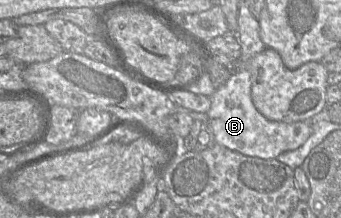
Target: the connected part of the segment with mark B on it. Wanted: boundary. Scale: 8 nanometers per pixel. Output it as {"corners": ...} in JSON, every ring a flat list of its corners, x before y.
{"corners":[[233,66,228,81,210,96,211,107,206,113,215,143,245,156,262,159,277,158,279,154,302,146,312,134,311,121,285,123,265,118,251,99,251,76,247,69]]}

